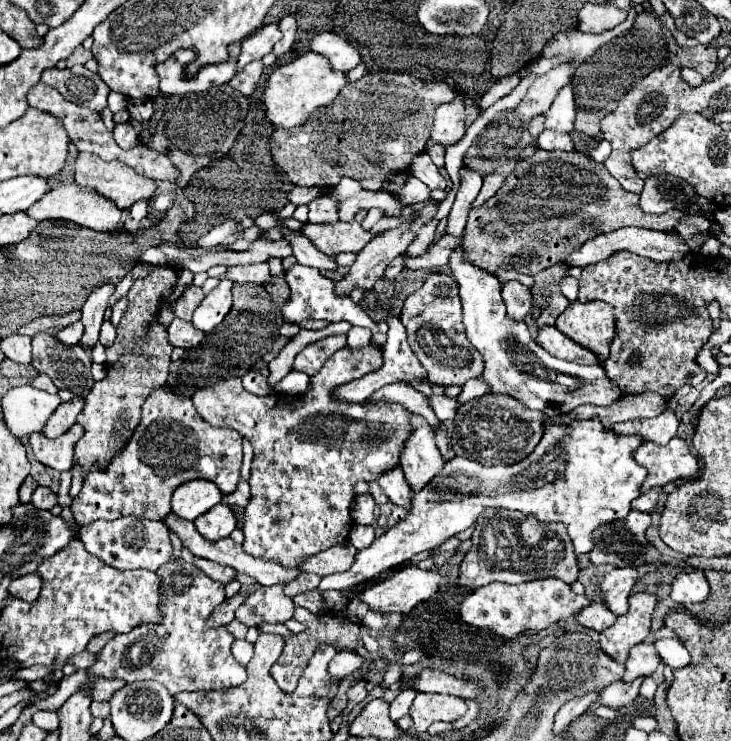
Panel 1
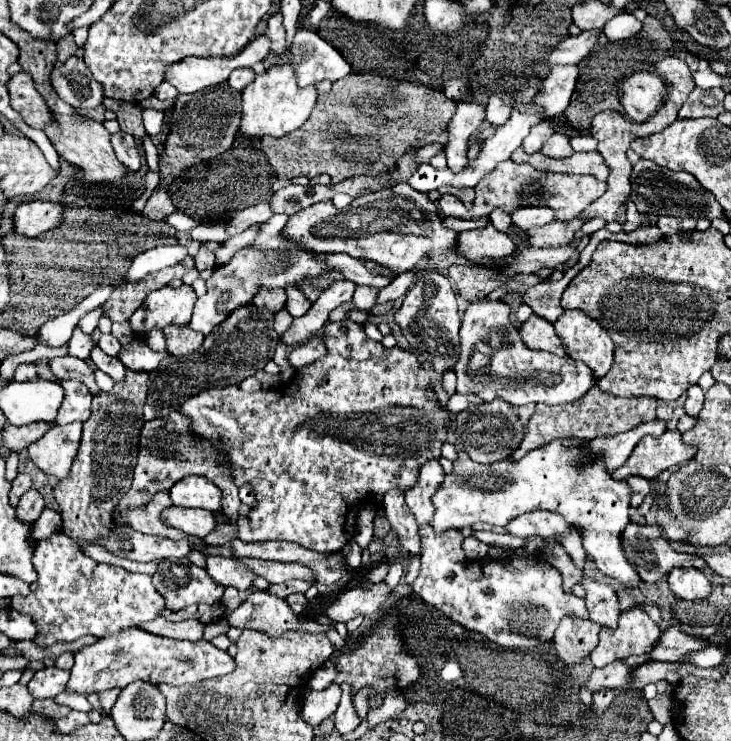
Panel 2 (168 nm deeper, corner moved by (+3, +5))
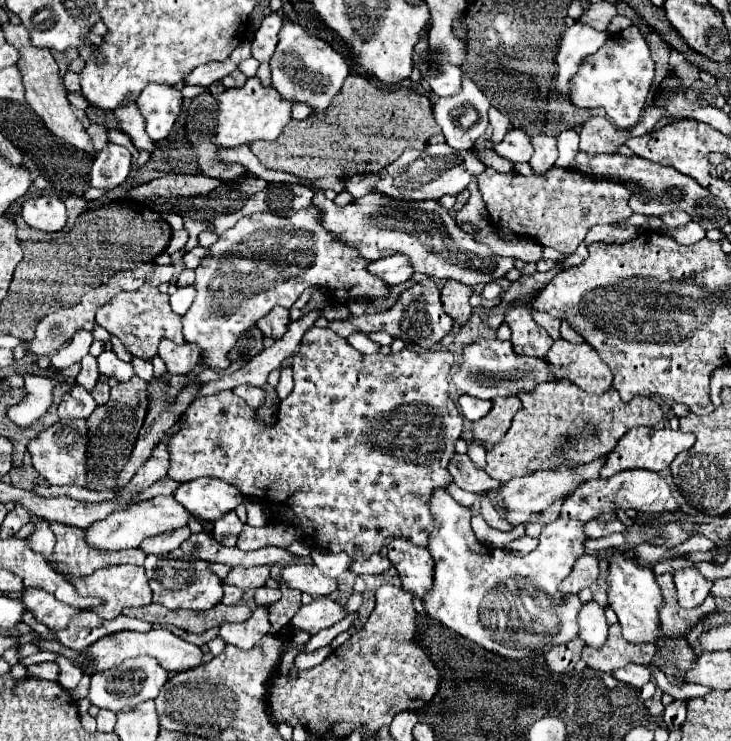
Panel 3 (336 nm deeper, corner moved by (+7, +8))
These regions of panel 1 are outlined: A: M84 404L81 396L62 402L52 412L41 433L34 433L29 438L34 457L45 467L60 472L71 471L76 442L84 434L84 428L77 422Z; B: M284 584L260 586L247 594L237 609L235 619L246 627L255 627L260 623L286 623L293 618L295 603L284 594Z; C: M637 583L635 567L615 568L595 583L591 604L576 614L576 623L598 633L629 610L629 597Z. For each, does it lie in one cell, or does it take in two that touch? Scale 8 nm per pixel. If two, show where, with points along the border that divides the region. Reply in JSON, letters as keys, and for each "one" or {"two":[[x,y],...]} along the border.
{"A":{"two":[[77,422],[55,438],[48,438],[41,433]]},"B":"one","C":{"two":[[591,602],[602,602],[617,617]]}}

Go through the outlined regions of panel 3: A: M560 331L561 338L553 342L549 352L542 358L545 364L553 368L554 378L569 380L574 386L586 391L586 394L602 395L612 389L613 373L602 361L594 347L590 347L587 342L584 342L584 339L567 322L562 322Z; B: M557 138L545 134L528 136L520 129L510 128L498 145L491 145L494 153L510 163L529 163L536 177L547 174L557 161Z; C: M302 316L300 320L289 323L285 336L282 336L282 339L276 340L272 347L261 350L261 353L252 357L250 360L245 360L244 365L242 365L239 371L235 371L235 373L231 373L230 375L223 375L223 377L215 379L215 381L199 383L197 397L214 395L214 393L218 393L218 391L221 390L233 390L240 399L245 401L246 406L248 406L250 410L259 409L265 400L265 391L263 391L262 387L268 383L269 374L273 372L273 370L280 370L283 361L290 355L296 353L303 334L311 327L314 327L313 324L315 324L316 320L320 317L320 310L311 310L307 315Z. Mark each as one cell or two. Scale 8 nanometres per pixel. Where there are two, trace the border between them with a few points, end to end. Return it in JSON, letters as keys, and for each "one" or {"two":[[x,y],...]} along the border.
{"A":{"two":[[561,338],[573,343],[584,342]]},"B":{"two":[[530,137],[529,144],[533,152],[528,158],[528,162]]},"C":{"two":[[261,388],[242,383],[232,389]]}}

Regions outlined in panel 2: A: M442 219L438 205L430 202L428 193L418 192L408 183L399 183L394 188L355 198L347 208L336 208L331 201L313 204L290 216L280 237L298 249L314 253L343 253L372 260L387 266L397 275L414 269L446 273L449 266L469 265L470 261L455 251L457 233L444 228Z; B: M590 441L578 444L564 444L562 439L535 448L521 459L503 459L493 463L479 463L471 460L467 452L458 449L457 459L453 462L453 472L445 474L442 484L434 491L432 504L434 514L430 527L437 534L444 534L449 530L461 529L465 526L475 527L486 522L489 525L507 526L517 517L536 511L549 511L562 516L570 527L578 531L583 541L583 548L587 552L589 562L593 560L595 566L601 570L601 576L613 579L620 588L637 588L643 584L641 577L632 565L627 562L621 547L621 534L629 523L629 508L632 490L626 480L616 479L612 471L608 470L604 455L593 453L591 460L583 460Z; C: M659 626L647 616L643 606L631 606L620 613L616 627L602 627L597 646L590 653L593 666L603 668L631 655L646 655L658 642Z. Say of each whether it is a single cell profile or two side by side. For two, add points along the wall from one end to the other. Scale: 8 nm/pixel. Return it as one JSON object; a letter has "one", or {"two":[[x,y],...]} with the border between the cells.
{"A":"one","B":"one","C":"one"}

